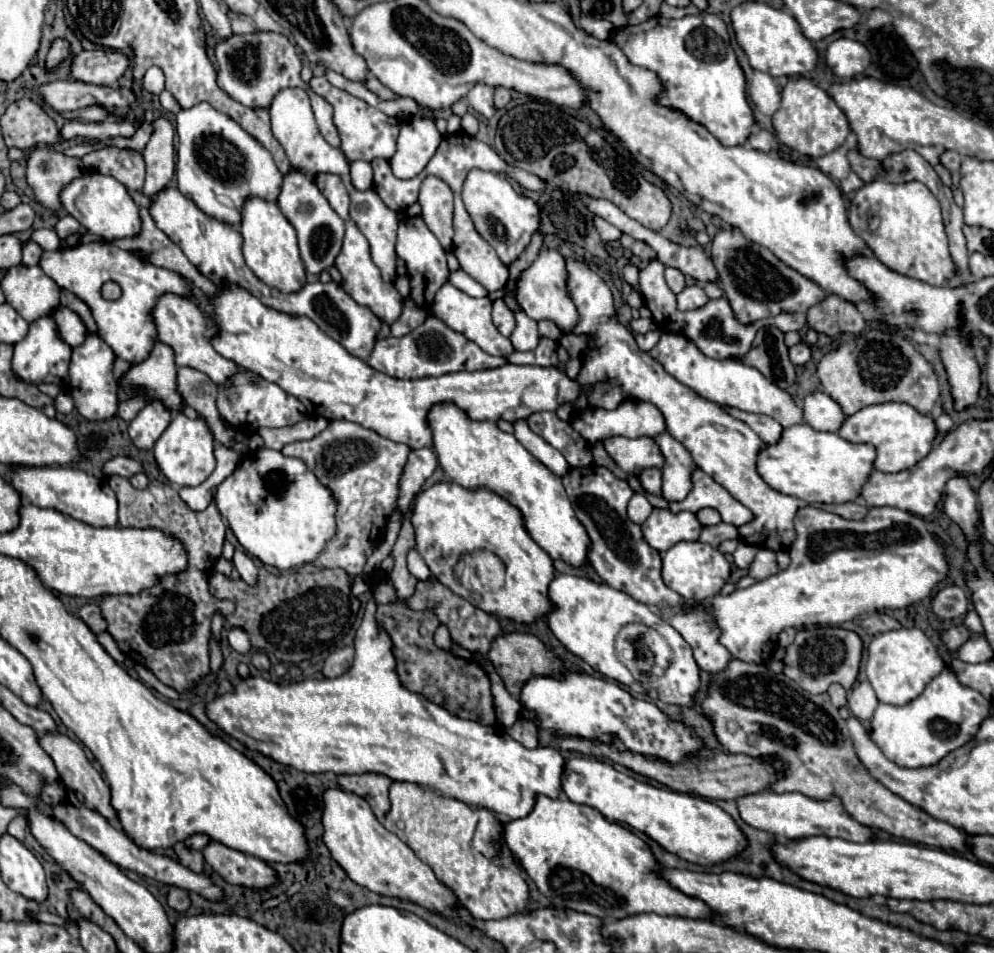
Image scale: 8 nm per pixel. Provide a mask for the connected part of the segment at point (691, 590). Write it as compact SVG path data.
M681 541L663 555L661 575L663 575L665 585L669 589L677 591L687 601L705 601L705 599L711 599L713 595L717 595L721 591L721 587L727 583L727 579L731 575L731 565L725 559L725 555L711 545L705 545L699 541L693 541L693 543Z

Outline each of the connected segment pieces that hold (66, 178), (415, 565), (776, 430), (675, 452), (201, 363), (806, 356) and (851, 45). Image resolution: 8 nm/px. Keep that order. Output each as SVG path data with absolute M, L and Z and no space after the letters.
M35 147L27 159L27 183L39 203L57 211L61 189L85 171L81 159L67 157L51 147Z
M409 549L409 553L407 553L407 569L417 581L429 581L429 577L431 577L429 567L425 565L425 561L421 559L421 555L415 549Z
M725 409L725 411L727 411L729 415L741 419L743 423L747 423L747 425L749 425L765 443L769 443L769 445L773 445L773 443L779 439L781 431L783 431L783 427L781 427L773 417L755 415L755 413L745 413L745 411L739 411L739 409Z
M669 433L657 435L655 441L665 457L665 465L661 467L661 475L663 475L663 493L661 495L667 501L683 501L689 495L689 491L693 489L691 475L697 465L691 459L689 451L677 439L673 439Z
M163 293L153 311L151 311L151 319L157 327L157 339L165 345L169 345L173 351L175 351L175 363L177 367L191 367L191 369L197 369L201 373L205 373L215 385L221 385L225 383L225 379L229 375L233 375L239 367L221 357L209 343L209 339L215 335L215 323L205 317L197 305L193 305L191 301L187 301L185 297L179 297L179 295L173 295L173 293Z
M797 343L789 349L789 357L791 357L793 365L805 365L811 359L811 349L805 343Z
M841 37L827 47L825 61L837 77L851 79L863 73L869 65L869 51L863 43Z

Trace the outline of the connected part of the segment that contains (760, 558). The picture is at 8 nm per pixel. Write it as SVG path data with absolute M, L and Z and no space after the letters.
M761 547L753 559L753 563L749 565L747 573L757 579L757 581L763 581L771 575L775 575L779 569L777 569L777 561L775 561L775 551L773 549L765 549Z

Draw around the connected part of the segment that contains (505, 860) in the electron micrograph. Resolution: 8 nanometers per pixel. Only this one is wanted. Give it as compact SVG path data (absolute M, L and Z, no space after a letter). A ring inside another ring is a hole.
M393 781L389 789L391 811L385 817L385 829L395 833L405 845L409 845L421 861L425 861L435 877L455 891L457 905L467 907L475 919L511 917L515 911L525 913L529 905L529 887L521 875L521 867L515 863L507 849L499 847L501 823L487 809L471 809L457 799L437 797L415 783ZM493 877L493 885L503 889L505 895L483 903L479 889L483 889Z

